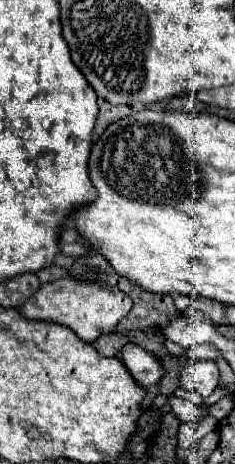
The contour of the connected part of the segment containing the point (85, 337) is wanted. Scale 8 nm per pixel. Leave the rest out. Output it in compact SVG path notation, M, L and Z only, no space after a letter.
M64 277L54 283L42 285L40 291L22 305L22 313L28 319L44 319L70 327L86 343L94 343L100 335L112 333L112 327L116 327L116 323L120 323L120 319L124 319L124 315L128 315L130 309L132 299L128 299L128 295L124 295L118 287L84 283L72 277Z

